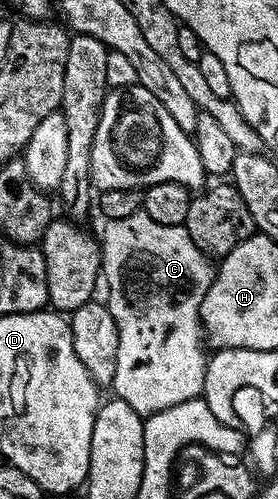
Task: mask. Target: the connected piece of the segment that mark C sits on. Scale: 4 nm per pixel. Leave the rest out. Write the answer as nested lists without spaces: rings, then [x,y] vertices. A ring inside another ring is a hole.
[[[144,210],[131,214],[127,218],[108,221],[104,225],[105,233],[100,233],[99,243],[101,246],[101,270],[103,273],[103,288],[109,291],[107,303],[111,314],[117,323],[119,330],[119,350],[117,351],[117,361],[115,362],[115,374],[113,375],[112,391],[115,390],[116,399],[127,402],[131,410],[135,410],[143,418],[148,418],[159,410],[165,410],[167,406],[177,406],[179,402],[198,399],[205,390],[205,366],[207,363],[206,353],[201,353],[203,348],[203,329],[201,326],[201,303],[207,294],[207,290],[213,285],[215,268],[210,257],[205,256],[191,242],[191,234],[187,234],[184,226],[159,226],[155,218],[151,218]]]

